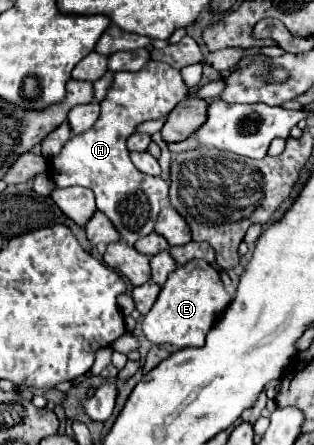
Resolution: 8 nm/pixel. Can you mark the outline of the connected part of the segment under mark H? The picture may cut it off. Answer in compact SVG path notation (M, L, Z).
M150 61L136 73L118 71L114 73L114 81L106 97L100 101L102 113L98 123L90 131L74 135L62 153L52 159L50 175L56 187L82 185L92 189L98 211L112 221L122 241L128 245L154 231L160 203L168 197L168 183L162 177L146 175L134 167L128 157L126 139L138 123L166 117L176 103L184 99L184 93L188 93L188 87L180 71L162 61Z

